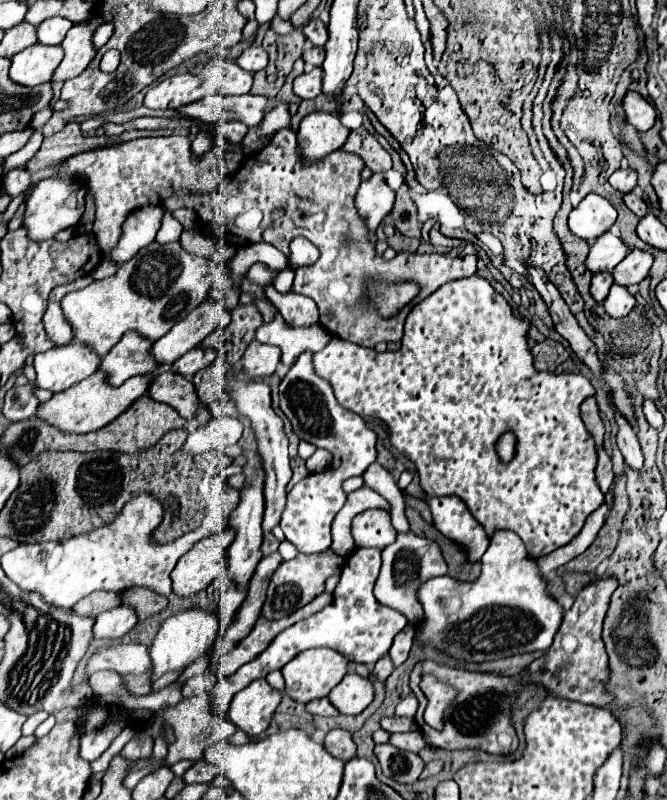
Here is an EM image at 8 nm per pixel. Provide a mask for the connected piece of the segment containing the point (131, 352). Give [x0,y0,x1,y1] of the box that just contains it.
[99,332,155,386]

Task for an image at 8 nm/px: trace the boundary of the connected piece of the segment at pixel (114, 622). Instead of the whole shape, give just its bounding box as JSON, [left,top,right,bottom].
[93,606,137,640]

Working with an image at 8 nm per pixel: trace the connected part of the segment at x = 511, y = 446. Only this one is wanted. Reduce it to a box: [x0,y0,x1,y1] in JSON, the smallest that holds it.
[497,430,515,462]

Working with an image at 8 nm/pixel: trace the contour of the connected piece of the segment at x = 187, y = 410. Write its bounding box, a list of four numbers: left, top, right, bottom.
[147,370,199,418]

